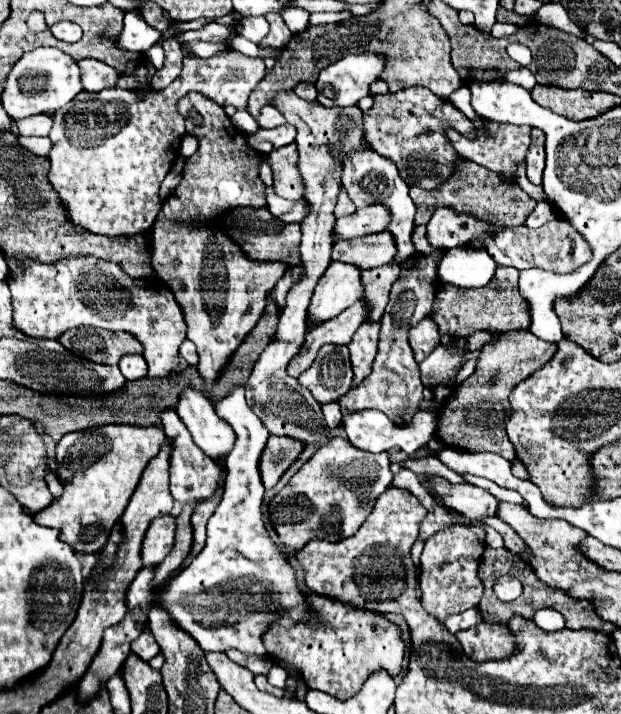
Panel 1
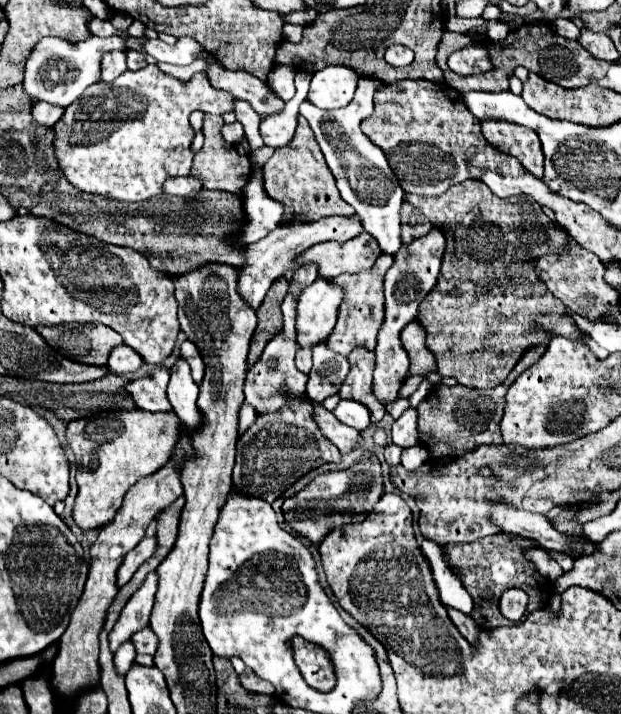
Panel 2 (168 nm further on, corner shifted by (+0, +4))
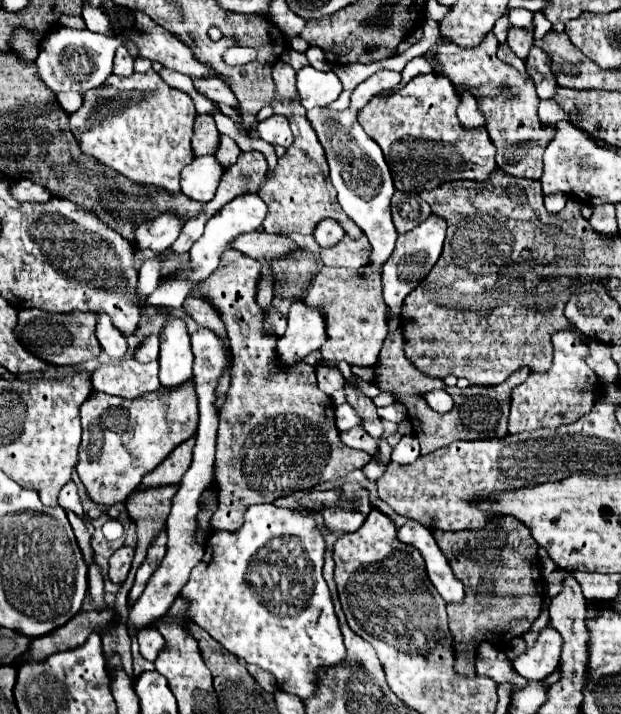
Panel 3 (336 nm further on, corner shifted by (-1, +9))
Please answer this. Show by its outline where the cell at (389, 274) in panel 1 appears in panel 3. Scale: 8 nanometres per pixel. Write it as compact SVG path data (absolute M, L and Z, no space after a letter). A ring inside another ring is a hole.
M322 268L306 294L310 306L326 312L328 338L340 342L326 342L320 352L324 360L348 362L350 366L374 366L384 338L388 336L388 308L382 300L381 273L373 272L369 278L350 268Z

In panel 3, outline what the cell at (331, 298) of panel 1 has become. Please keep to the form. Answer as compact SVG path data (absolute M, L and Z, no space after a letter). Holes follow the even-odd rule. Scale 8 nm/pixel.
M302 298L292 300L288 312L286 334L278 340L278 356L284 364L298 362L306 354L318 350L326 342L326 316L314 310Z

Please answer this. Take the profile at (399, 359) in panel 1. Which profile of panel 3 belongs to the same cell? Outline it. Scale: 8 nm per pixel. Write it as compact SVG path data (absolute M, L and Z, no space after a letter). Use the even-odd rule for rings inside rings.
M432 214L426 222L418 224L414 230L400 234L394 252L390 254L388 262L382 268L382 296L384 302L388 306L388 310L392 310L394 316L400 316L404 298L428 276L428 272L434 268L434 264L438 262L438 256L442 252L442 244L444 244L444 234L446 234L446 222L444 218Z

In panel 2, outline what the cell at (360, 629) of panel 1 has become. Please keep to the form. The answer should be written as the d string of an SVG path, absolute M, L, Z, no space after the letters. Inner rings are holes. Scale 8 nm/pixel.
M299 637L293 639L293 649L303 679L319 691L331 691L335 687L335 671L327 651Z

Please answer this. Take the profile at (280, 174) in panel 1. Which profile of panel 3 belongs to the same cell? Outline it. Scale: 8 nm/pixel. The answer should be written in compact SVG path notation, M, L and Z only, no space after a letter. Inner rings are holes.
M278 60L272 68L272 78L276 84L272 108L274 108L274 114L282 114L290 120L290 128L294 132L294 144L286 150L284 156L278 158L274 172L266 174L264 182L260 184L258 194L260 198L264 198L264 202L270 208L268 218L262 222L260 230L268 234L284 234L284 236L286 234L312 234L316 222L324 218L336 218L350 238L360 238L362 230L352 222L352 218L348 218L348 214L344 214L344 210L340 210L340 204L336 200L336 190L328 176L328 164L326 164L324 150L310 122L306 120L306 110L296 92L296 72L292 70L290 64L284 64L282 60Z

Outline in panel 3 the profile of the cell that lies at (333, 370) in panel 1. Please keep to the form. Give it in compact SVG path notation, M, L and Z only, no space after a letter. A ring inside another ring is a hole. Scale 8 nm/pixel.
M316 364L316 374L318 374L318 388L328 396L344 386L344 376L336 366Z

